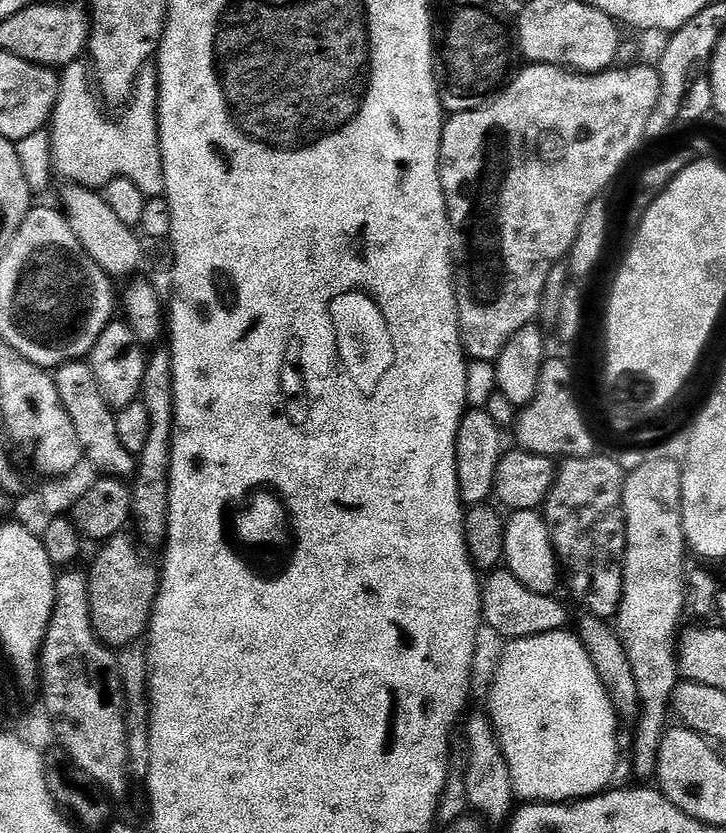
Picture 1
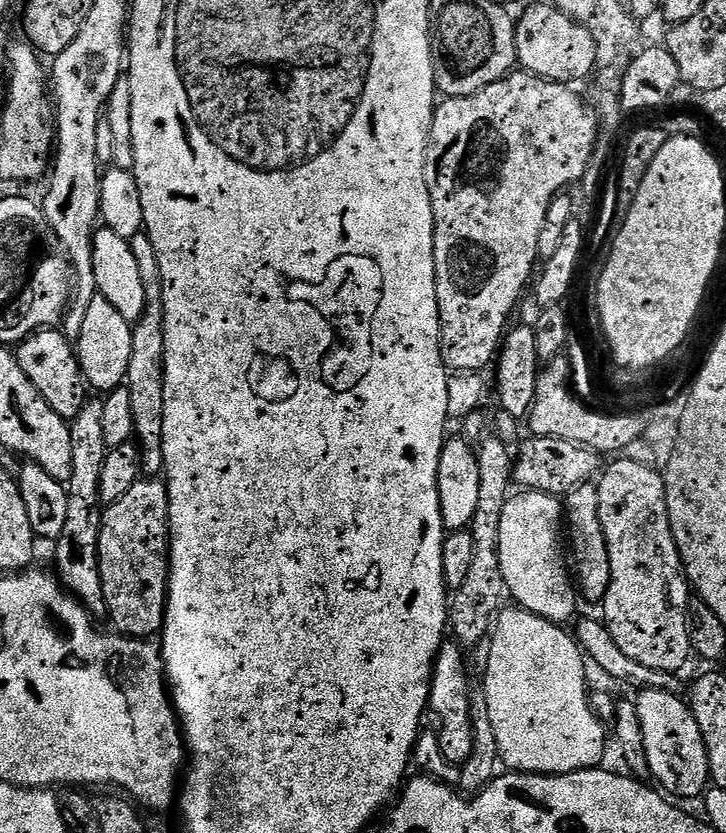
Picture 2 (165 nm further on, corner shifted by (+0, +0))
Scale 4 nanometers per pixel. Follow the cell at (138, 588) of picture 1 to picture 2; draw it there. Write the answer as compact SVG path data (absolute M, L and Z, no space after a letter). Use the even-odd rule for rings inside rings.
M141 478L118 502L107 505L100 517L100 581L104 591L104 608L116 623L115 631L128 638L152 638L164 626L164 610L168 607L168 573L170 541L168 538L168 486L160 478Z

